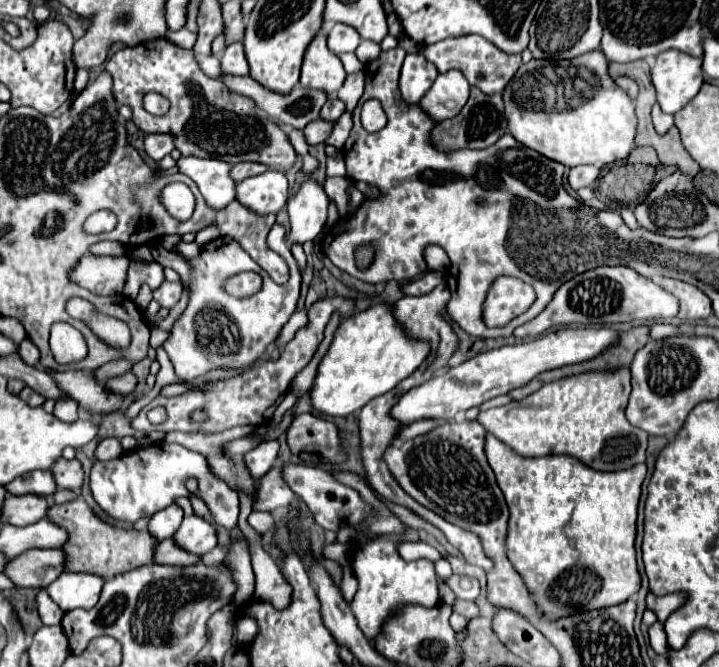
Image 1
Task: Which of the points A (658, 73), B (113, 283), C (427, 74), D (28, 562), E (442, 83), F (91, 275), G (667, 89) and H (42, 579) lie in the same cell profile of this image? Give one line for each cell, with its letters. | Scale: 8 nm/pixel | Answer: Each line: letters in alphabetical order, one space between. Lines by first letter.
A G
B F
C
D H
E

